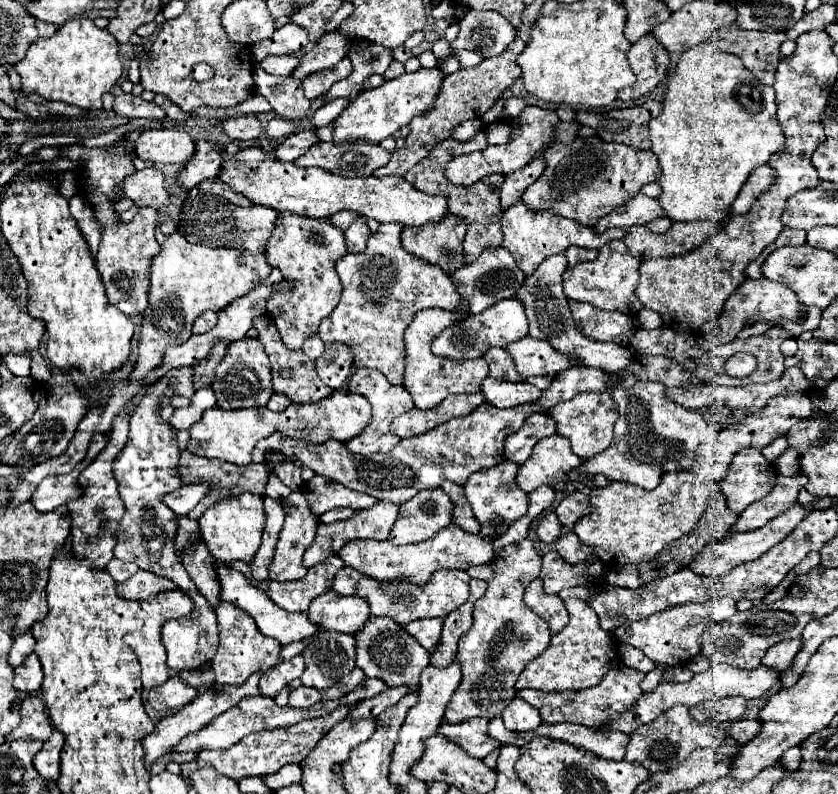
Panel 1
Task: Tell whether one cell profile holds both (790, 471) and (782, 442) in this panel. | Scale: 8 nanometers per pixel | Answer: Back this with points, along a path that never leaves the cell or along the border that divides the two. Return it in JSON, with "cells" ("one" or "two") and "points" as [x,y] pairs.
{"cells":"two","points":[[773,465],[776,462],[776,459],[789,446]]}

